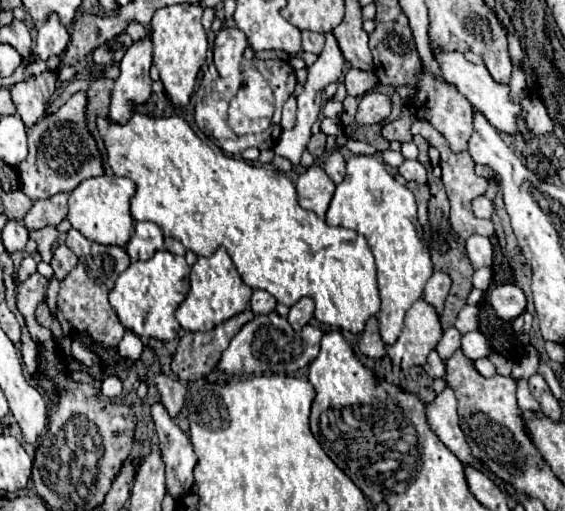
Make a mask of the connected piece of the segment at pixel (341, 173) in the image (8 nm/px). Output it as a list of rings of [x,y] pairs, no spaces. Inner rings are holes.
[[[333,151],[325,159],[325,173],[333,179],[335,185],[339,185],[345,177],[345,157],[339,151]]]

